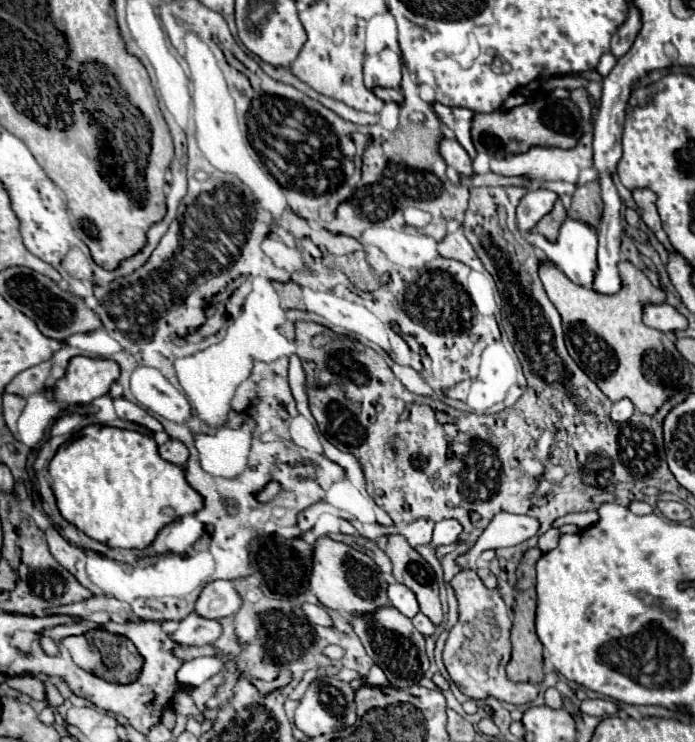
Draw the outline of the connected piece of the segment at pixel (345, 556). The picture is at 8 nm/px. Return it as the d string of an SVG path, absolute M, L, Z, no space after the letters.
M318 537L314 555L312 555L312 575L310 575L310 591L318 597L324 607L338 609L344 613L372 613L378 607L388 605L386 597L386 579L376 563L362 551L336 543L330 537Z

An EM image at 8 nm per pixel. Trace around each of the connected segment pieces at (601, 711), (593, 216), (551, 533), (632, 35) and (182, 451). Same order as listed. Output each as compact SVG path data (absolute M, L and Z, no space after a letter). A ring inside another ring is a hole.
M586 699L580 705L582 713L586 715L596 715L596 717L610 717L618 713L618 705L608 699Z
M598 181L578 185L572 197L572 207L568 211L568 217L588 223L590 227L598 227L600 215L602 215L602 195Z
M550 527L544 535L540 535L540 539L538 539L538 547L540 547L540 551L552 551L556 545L558 545L558 539L560 539L560 531L556 529L556 527Z
M630 7L630 13L628 13L626 23L624 23L622 27L618 27L618 31L616 31L614 37L612 37L610 53L612 53L616 59L620 59L620 57L632 47L632 43L634 43L638 31L640 31L640 23L642 23L642 21L640 21L638 9Z
M170 439L168 443L160 445L160 457L182 467L188 461L188 449L186 449L184 443L180 443L176 439Z

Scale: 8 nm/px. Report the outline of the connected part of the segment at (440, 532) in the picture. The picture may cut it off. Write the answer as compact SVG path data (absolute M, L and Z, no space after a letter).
M456 519L438 521L436 527L434 527L432 543L434 543L434 545L450 545L450 543L458 543L460 533L462 533L462 525L460 525Z

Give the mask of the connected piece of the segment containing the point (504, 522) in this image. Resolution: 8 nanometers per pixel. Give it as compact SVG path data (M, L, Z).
M498 513L486 531L480 535L476 545L458 557L458 563L464 569L478 569L478 557L486 549L500 549L524 543L526 539L534 537L540 529L540 521L528 515L512 515L512 513Z

